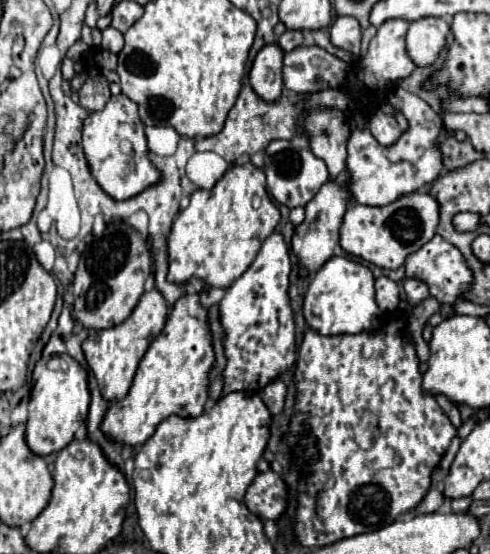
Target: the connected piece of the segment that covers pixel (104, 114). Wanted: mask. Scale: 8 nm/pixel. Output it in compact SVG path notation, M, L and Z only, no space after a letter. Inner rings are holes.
M119 93L119 95L113 95L107 101L105 109L91 111L87 115L87 119L83 123L83 143L81 143L93 179L115 201L127 201L127 199L135 197L135 195L143 193L147 187L157 185L161 181L161 177L163 177L161 171L151 163L149 157L135 159L133 165L127 165L127 163L121 165L121 159L129 159L131 157L131 153L125 153L123 147L121 147L125 141L129 141L131 147L133 147L133 159L141 155L143 143L145 143L145 153L147 153L147 139L145 139L143 125L141 125L139 115L137 115L137 105L129 97ZM131 121L137 125L137 129L129 127Z

